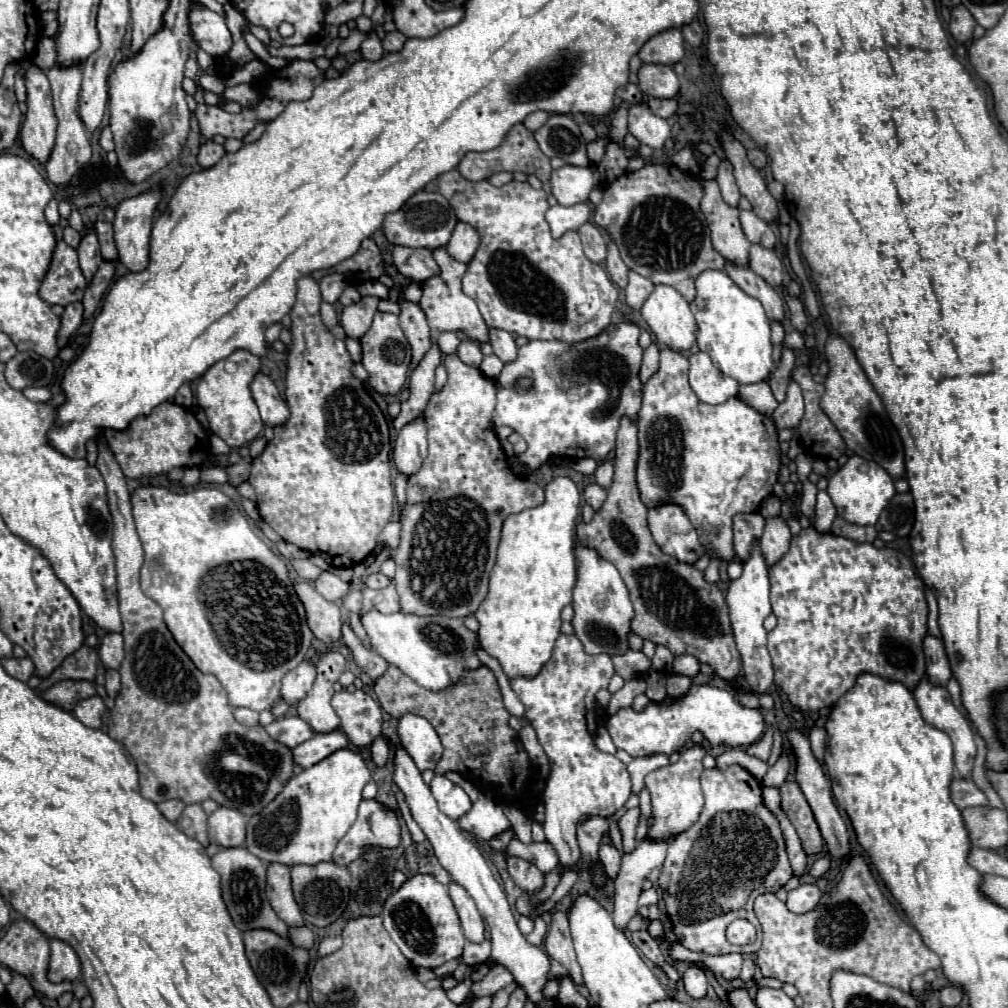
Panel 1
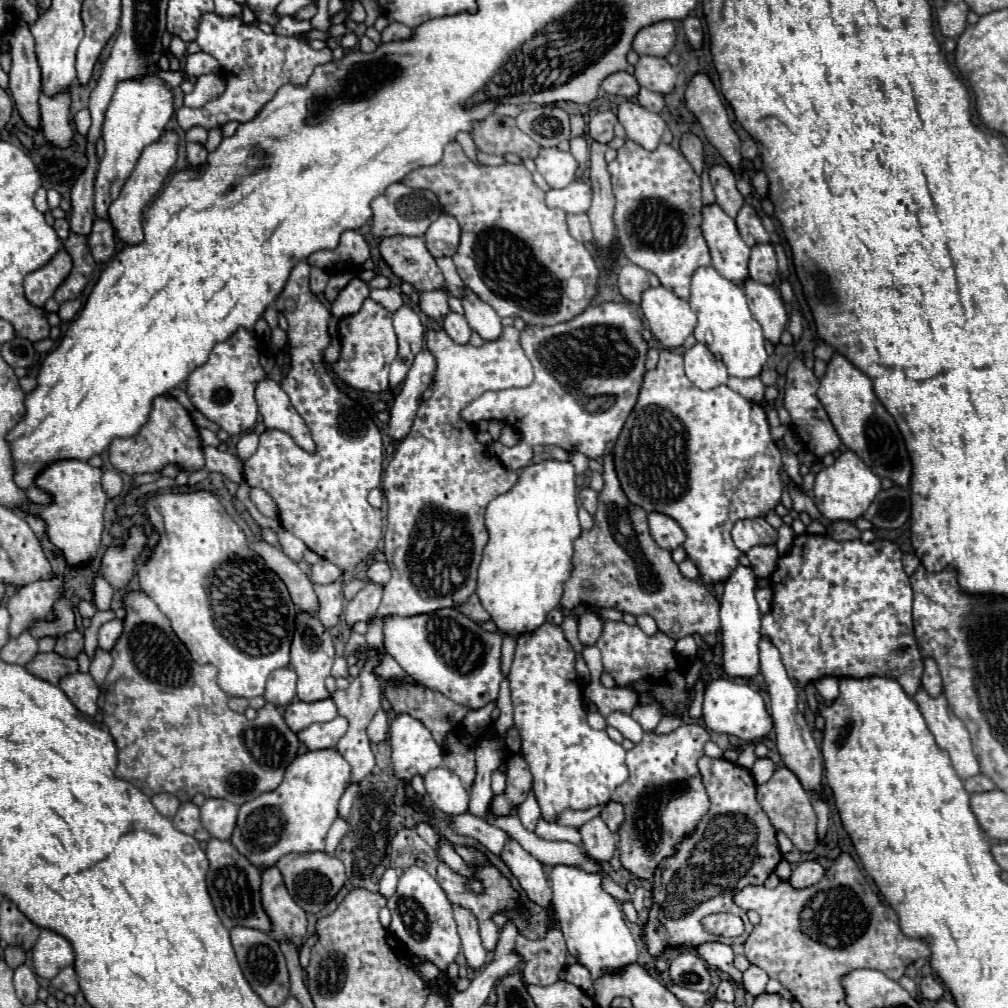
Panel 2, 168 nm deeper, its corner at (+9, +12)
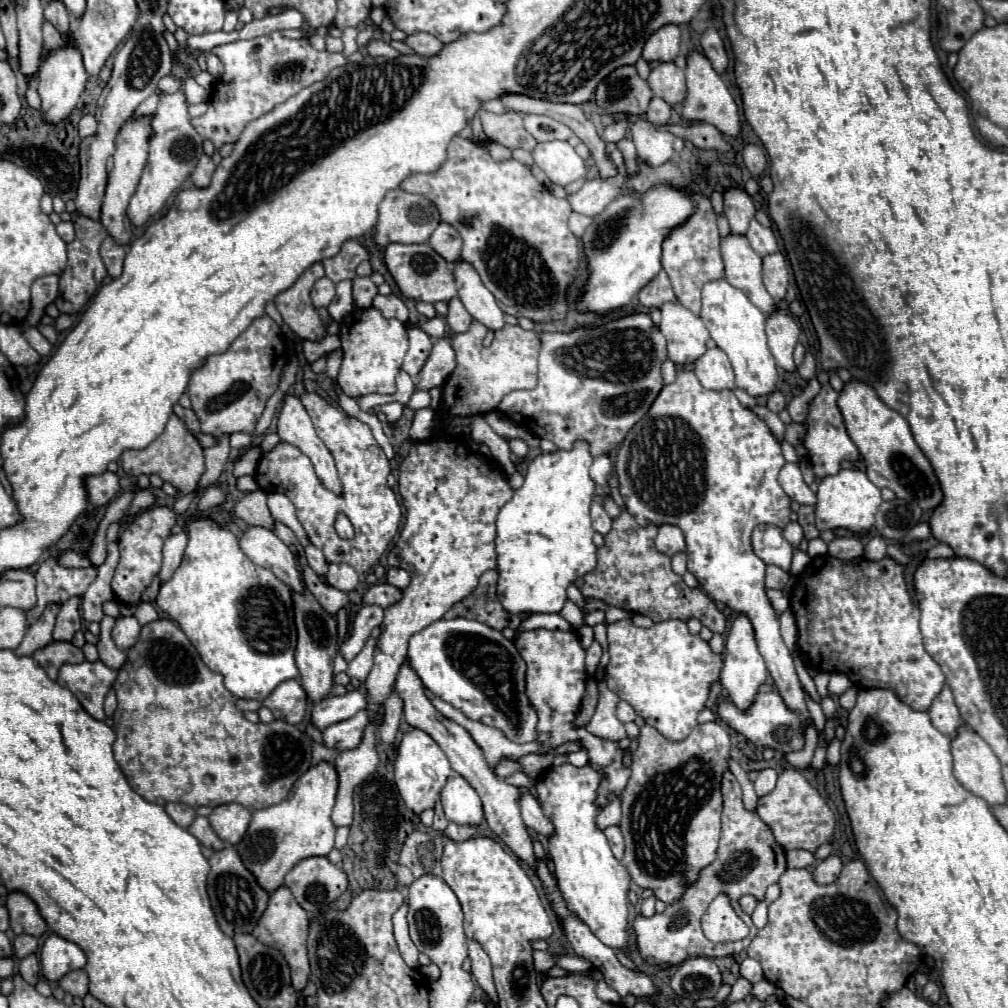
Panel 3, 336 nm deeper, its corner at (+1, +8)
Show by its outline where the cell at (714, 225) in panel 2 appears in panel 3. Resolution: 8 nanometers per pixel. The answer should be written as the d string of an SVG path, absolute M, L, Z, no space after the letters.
M730 232L728 236L720 238L720 252L726 280L742 290L764 314L776 310L776 302L762 284L762 258L752 250L746 236Z

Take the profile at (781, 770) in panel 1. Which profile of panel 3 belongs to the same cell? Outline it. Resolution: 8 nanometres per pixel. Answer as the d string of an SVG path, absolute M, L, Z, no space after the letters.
M764 768L764 770L760 770L760 774L758 774L756 782L754 782L756 794L758 794L758 796L764 796L764 794L772 792L774 786L776 786L776 780L778 780L776 770L772 770L772 768Z

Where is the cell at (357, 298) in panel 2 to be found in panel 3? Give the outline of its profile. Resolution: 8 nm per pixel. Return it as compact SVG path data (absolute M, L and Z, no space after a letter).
M356 276L352 280L352 284L354 284L354 294L352 296L354 296L356 308L370 308L372 306L372 300L378 294L376 284L370 278L360 278L360 276Z

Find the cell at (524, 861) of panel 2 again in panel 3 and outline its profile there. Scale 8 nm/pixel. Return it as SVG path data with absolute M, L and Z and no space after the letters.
M408 662L400 668L400 674L396 678L396 684L394 684L394 690L396 694L402 698L404 702L404 718L408 716L408 724L414 726L414 728L420 728L424 730L426 734L430 734L438 746L442 748L442 752L448 756L450 760L450 766L452 770L456 770L480 796L482 800L482 806L484 806L484 818L490 826L490 830L522 860L526 862L532 870L536 870L536 856L532 852L532 840L528 836L528 830L522 822L522 814L520 814L520 798L522 798L522 792L518 786L512 786L508 782L504 782L502 778L498 778L486 764L484 756L482 756L482 750L480 746L472 740L472 736L462 728L458 726L456 722L444 718L434 706L432 702L426 698L424 694L424 688L422 688L422 682L420 678L416 676L416 672L408 666Z

